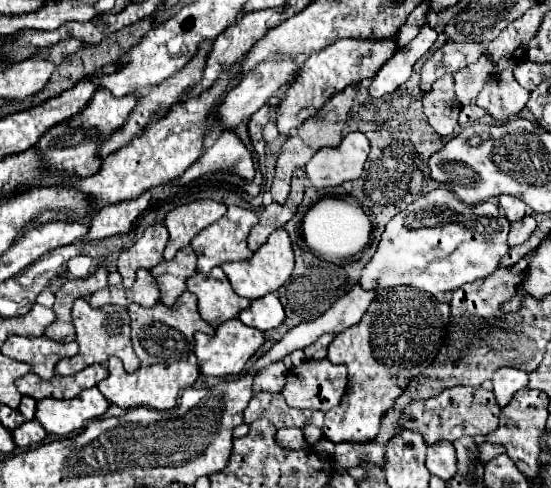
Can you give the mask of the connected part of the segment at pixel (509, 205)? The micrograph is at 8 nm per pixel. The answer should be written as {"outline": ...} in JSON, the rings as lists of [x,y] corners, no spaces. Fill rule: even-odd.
{"outline":[[[501,195],[499,197],[499,207],[503,209],[503,213],[509,221],[519,221],[527,213],[527,205],[523,205],[519,199],[515,199],[511,195]]]}

